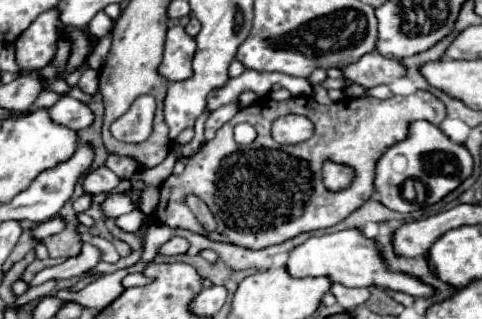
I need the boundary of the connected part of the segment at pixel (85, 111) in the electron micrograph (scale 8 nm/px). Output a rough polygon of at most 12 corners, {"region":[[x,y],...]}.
{"region":[[63,96],[51,110],[57,124],[83,130],[93,124],[93,110]]}

